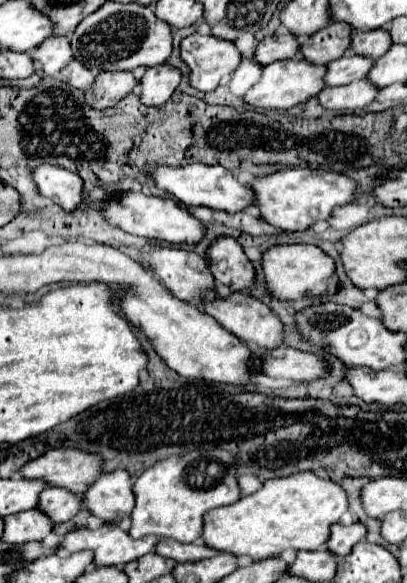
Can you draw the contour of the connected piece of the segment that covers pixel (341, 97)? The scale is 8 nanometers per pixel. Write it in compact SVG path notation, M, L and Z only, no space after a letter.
M356 80L346 86L336 86L336 88L324 88L318 96L320 104L330 110L356 110L356 108L366 108L370 106L380 88L372 86L372 82L366 80Z

